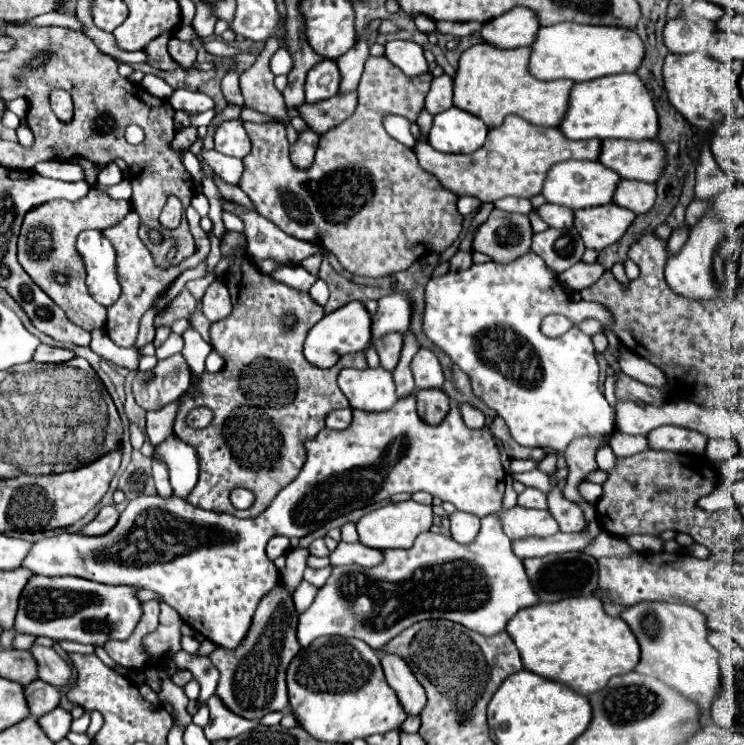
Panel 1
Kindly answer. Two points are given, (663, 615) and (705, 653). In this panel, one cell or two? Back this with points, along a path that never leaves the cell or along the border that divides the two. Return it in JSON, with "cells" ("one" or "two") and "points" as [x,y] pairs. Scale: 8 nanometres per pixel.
{"cells":"one","points":[[686,631]]}

